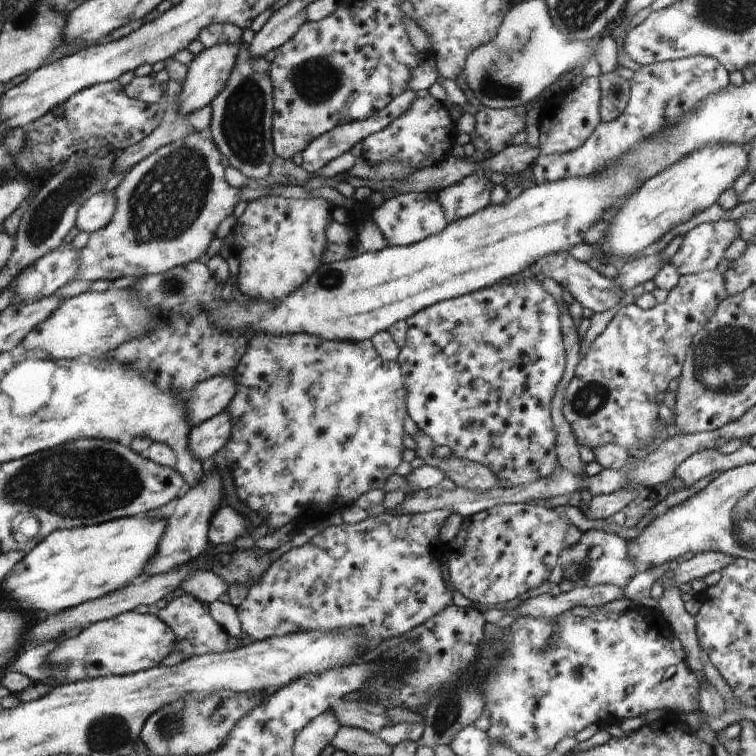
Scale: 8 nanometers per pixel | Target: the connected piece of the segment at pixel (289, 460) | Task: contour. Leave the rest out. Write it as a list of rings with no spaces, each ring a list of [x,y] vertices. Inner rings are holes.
[[[259,333],[247,341],[246,352],[238,362],[236,370],[230,374],[230,378],[234,378],[234,382],[236,382],[236,394],[234,394],[232,402],[228,404],[228,408],[224,410],[230,414],[230,420],[232,420],[230,440],[224,448],[226,466],[233,476],[238,500],[262,517],[262,524],[268,527],[268,535],[274,534],[288,522],[300,522],[308,514],[308,508],[324,510],[324,508],[334,508],[334,506],[348,507],[369,490],[382,489],[386,480],[394,475],[396,468],[400,466],[402,453],[405,450],[402,443],[402,437],[405,434],[403,422],[409,415],[406,408],[408,391],[398,361],[386,362],[382,360],[382,357],[378,356],[378,352],[374,350],[371,340],[350,342],[323,340],[318,336],[310,336],[310,334],[288,334],[288,336],[282,337]]]

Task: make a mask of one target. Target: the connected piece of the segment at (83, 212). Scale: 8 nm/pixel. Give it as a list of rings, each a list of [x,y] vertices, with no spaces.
[[[112,191],[96,192],[94,196],[88,197],[88,200],[82,201],[74,226],[80,232],[90,234],[104,228],[112,220],[114,212],[116,212],[116,200]]]

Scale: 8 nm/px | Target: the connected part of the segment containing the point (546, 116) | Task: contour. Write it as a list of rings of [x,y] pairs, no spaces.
[[[587,77],[578,87],[569,88],[566,94],[563,104],[548,105],[540,116],[538,124],[540,155],[562,154],[580,148],[602,121],[599,115],[600,96],[602,96],[600,77]]]

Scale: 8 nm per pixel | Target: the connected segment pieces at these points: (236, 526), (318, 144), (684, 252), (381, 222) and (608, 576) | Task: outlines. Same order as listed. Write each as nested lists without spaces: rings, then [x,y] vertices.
[[[222,504],[210,520],[210,530],[208,530],[210,545],[232,544],[238,536],[244,534],[249,534],[245,516],[240,516],[230,505]]]
[[[405,90],[402,94],[395,96],[382,110],[378,110],[374,116],[363,121],[355,120],[346,124],[338,124],[335,129],[332,128],[332,130],[326,132],[326,134],[322,134],[316,140],[310,141],[310,144],[303,150],[302,166],[304,170],[312,176],[314,174],[321,174],[322,169],[331,160],[348,152],[356,142],[362,142],[367,136],[386,128],[394,118],[398,118],[402,112],[406,112],[410,108],[410,104],[414,102],[414,96],[416,96],[416,91]]]
[[[727,216],[717,222],[702,223],[683,236],[681,246],[669,263],[680,272],[680,276],[715,271],[724,258],[724,251],[738,234],[738,224]]]
[[[428,192],[398,194],[386,200],[377,209],[374,209],[372,219],[387,240],[388,247],[416,244],[424,240],[424,238],[442,232],[449,223],[435,193]]]
[[[597,528],[582,532],[578,542],[563,548],[560,552],[558,566],[561,566],[563,578],[570,580],[573,587],[614,584],[614,586],[626,588],[638,573],[634,562],[630,562],[626,544],[622,537]]]

